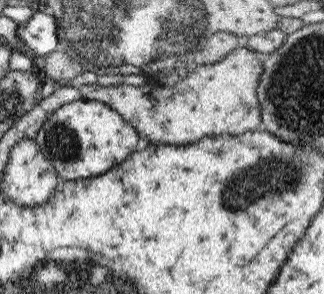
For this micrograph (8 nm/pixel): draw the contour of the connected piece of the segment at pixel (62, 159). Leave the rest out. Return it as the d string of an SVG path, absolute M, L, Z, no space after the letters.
M80 100L63 104L52 112L35 138L42 154L49 159L59 178L85 179L116 166L140 142L138 132L107 104Z

